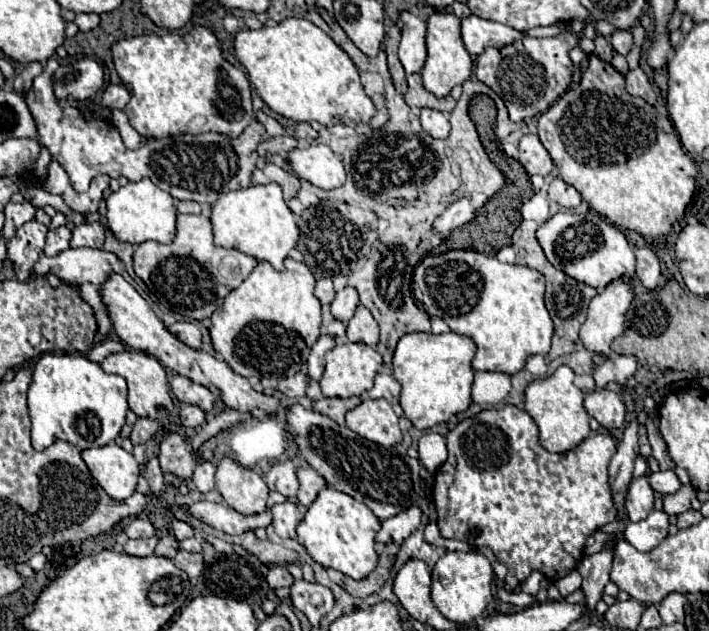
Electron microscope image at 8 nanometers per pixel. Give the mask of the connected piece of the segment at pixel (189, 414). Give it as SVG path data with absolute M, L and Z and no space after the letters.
M183 405L179 411L179 417L185 427L199 427L205 421L205 413L195 405Z

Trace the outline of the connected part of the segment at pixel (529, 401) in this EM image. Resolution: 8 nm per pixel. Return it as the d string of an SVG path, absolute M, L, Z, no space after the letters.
M559 367L553 375L529 383L525 391L525 411L539 429L539 443L551 453L565 453L585 441L591 433L589 415L583 407L583 393L575 387L573 377L575 373L569 367Z

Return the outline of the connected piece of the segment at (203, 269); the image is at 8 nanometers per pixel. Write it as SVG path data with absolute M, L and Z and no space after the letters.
M177 215L177 235L173 243L163 245L145 241L133 253L135 273L145 281L147 289L173 313L185 319L203 321L213 315L225 295L253 271L257 261L235 249L221 249L213 243L211 221L203 215Z

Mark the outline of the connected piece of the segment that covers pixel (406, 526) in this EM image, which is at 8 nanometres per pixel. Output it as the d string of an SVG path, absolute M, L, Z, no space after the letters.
M413 505L391 519L383 519L375 541L377 543L403 543L419 527L421 517L423 517L421 509Z

